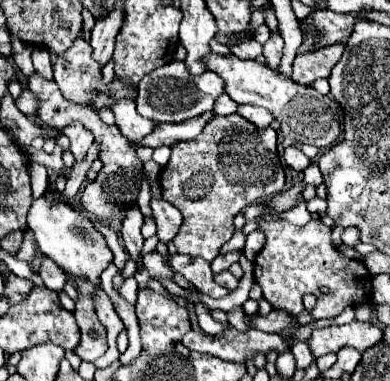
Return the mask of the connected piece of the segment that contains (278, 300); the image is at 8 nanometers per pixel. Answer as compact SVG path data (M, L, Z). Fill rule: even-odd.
M297 183L289 187L287 191L261 201L269 207L267 213L259 215L259 231L265 235L265 245L255 257L255 281L259 283L263 297L271 303L275 311L285 311L293 323L285 329L281 329L277 335L287 339L291 337L301 325L295 323L295 317L299 317L305 307L303 307L303 295L311 293L317 297L317 303L313 309L309 309L309 315L313 319L323 319L323 317L333 317L341 315L343 309L347 307L359 307L371 301L371 273L367 267L357 261L345 257L331 241L331 229L321 223L321 219L313 219L303 227L297 227L283 219L281 215L291 211L297 205L297 197L301 195L305 183ZM321 287L329 289L327 293L321 293Z

